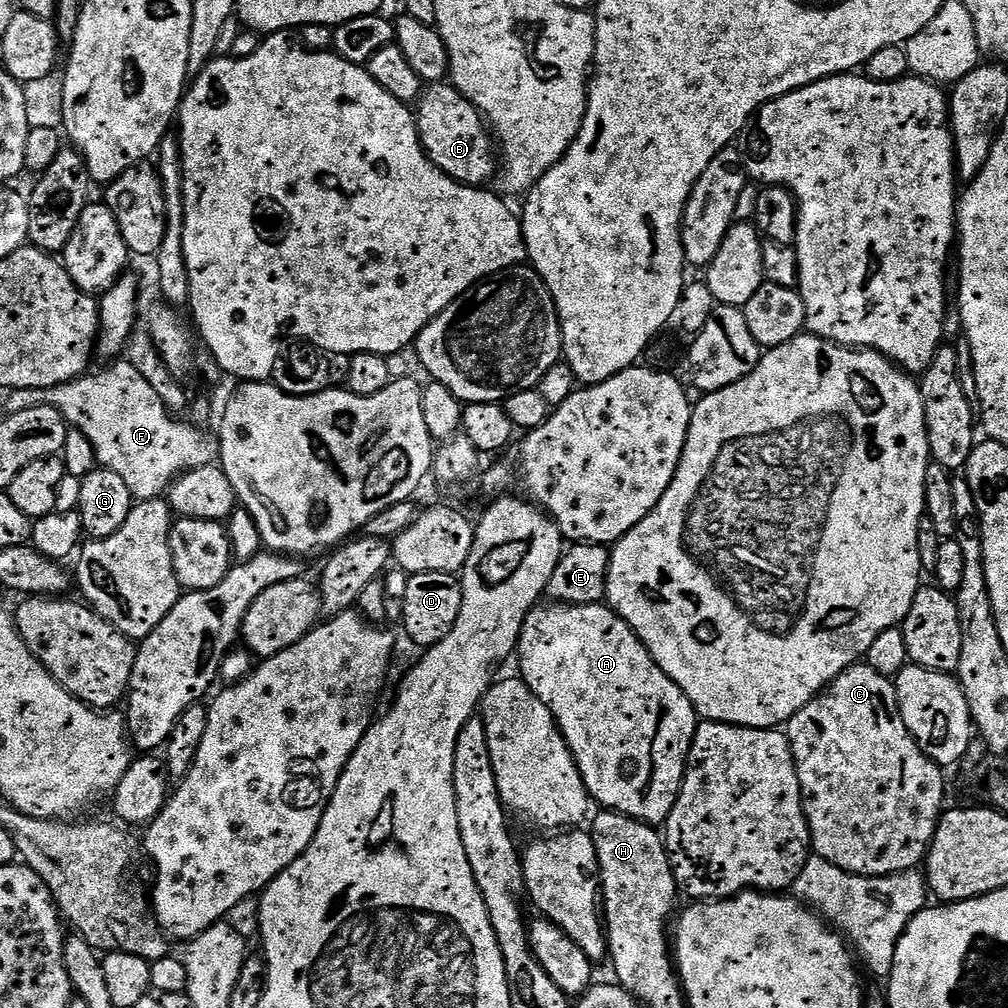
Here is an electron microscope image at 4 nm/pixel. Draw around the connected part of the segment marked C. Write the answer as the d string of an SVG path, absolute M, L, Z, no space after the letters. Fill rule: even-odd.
M866 662L853 664L838 679L832 681L819 696L815 696L806 707L798 710L798 714L792 716L786 725L786 735L796 763L800 793L804 799L804 817L808 820L808 833L812 836L811 847L815 855L826 858L834 866L859 876L892 876L896 872L911 872L927 857L928 847L932 845L936 833L936 824L940 821L942 809L945 807L945 773L939 764L934 763L916 745L906 722L902 722L902 714L896 701L896 685L889 677L878 674L878 670L874 670Z

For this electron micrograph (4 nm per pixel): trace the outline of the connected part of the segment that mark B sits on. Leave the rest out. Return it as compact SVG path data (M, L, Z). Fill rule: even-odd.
M451 83L428 84L423 89L422 95L415 109L416 129L420 135L420 144L424 152L450 178L454 178L460 184L473 186L487 185L487 180L497 175L498 172L498 148L494 143L493 133L486 123L482 113L459 92Z

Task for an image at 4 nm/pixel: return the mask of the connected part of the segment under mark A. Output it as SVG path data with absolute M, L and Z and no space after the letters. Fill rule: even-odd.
M544 602L531 608L524 620L520 631L518 657L520 656L519 679L523 680L526 687L548 707L550 714L556 719L556 724L568 743L574 762L582 774L582 782L586 786L589 797L600 803L601 809L609 812L620 812L632 820L640 820L644 824L660 826L667 821L670 810L680 793L680 783L684 781L684 769L688 766L688 751L696 733L698 717L696 707L686 698L681 690L669 676L656 665L654 658L646 650L646 646L634 634L632 627L620 617L607 603L598 604L565 604L563 602Z

